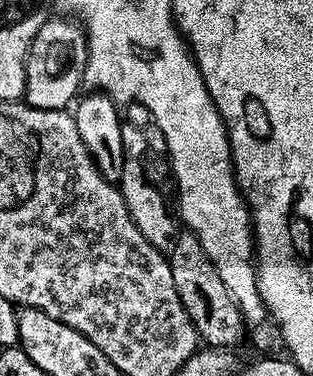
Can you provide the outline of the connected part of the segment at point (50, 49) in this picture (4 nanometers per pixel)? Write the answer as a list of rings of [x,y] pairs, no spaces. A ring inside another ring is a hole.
[[[59,16],[60,18],[49,17],[37,31],[33,39],[32,46],[29,47],[29,53],[25,62],[25,90],[23,99],[25,103],[30,104],[36,109],[67,109],[75,99],[74,94],[81,87],[83,66],[86,64],[86,33],[85,29],[73,19]]]

